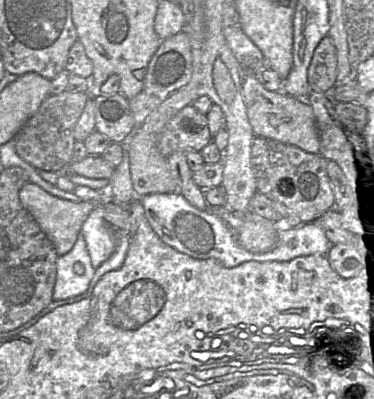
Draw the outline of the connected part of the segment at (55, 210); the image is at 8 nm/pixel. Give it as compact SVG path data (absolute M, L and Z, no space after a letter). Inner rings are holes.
M27 182L21 187L19 200L23 208L33 217L48 237L59 256L65 255L73 248L84 221L98 204L91 201L71 202L58 198L31 182Z

